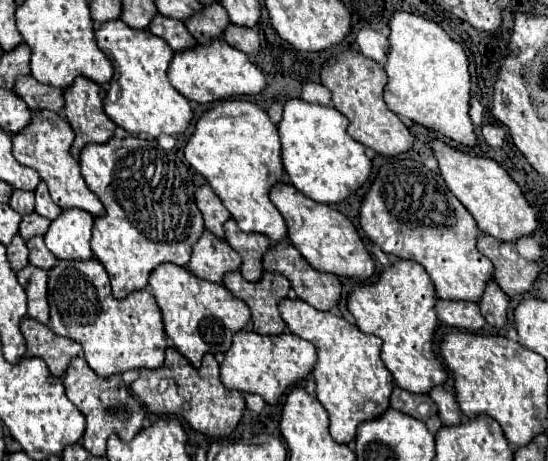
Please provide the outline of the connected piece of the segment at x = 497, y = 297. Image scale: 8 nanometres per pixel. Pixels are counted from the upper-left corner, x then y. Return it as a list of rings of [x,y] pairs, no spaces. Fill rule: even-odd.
[[[488,281],[486,289],[482,293],[482,299],[478,301],[480,313],[492,327],[502,327],[506,323],[506,309],[508,309],[508,295],[494,283]]]

